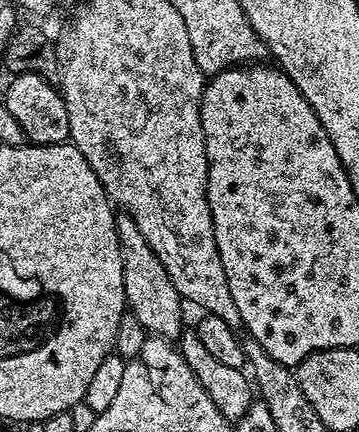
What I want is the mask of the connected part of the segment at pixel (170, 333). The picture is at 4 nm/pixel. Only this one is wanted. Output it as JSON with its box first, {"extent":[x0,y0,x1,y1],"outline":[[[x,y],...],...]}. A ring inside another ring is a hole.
{"extent":[116,216,184,339],"outline":[[[119,216],[116,220],[118,242],[122,252],[122,270],[124,271],[124,291],[129,312],[140,319],[147,334],[167,339],[181,338],[184,332],[182,326],[182,308],[184,302],[179,297],[176,287],[172,287],[172,279],[168,279],[168,271],[164,271],[164,263],[156,259],[156,251],[148,247],[148,239],[140,235],[140,227],[131,217]]]}

